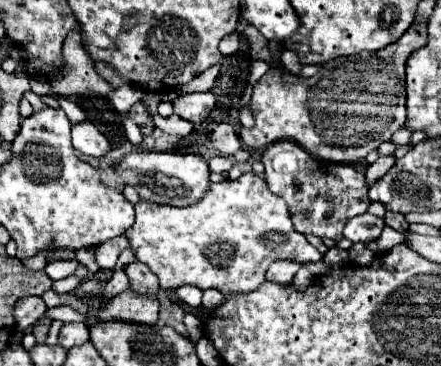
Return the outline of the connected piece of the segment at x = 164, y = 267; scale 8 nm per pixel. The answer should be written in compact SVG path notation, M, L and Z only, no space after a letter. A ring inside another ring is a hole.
M243 173L235 181L211 183L203 199L189 207L159 205L151 201L139 201L135 205L135 225L127 229L131 249L137 259L145 263L157 277L161 289L179 289L181 285L195 285L199 289L217 289L225 297L251 293L265 281L267 267L277 259L291 259L295 263L317 263L323 255L307 241L303 233L297 233L289 209L279 195L271 193L265 179L255 173Z

